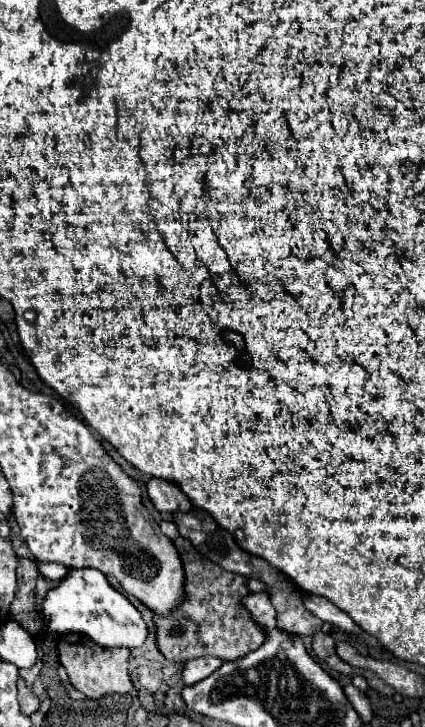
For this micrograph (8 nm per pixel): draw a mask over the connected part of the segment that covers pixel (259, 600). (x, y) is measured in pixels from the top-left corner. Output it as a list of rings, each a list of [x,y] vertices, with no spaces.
[[[253,592],[243,600],[243,606],[249,610],[249,614],[259,622],[263,628],[273,630],[275,628],[275,608],[269,600],[267,592]]]

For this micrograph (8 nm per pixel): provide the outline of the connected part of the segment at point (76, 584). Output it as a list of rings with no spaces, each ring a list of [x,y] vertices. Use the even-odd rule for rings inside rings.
[[[93,568],[69,570],[67,576],[47,592],[43,600],[43,612],[49,630],[59,634],[77,632],[103,648],[137,648],[147,636],[147,624],[143,622],[139,610],[107,582],[103,572]]]

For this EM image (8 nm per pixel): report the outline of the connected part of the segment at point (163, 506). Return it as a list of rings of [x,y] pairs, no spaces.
[[[151,478],[147,482],[147,494],[159,512],[187,512],[191,510],[189,498],[175,486],[163,478]]]

